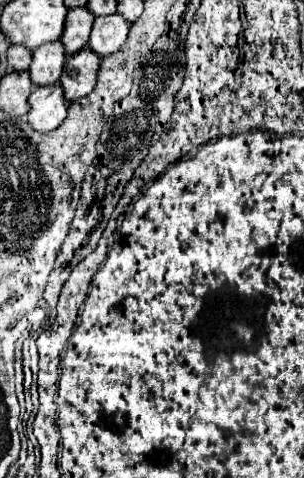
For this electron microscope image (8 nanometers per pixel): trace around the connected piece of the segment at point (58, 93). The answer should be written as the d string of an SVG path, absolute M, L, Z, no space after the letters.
M50 85L50 87L36 87L30 95L30 113L28 123L42 133L54 131L68 113L68 99L64 97L62 87Z

